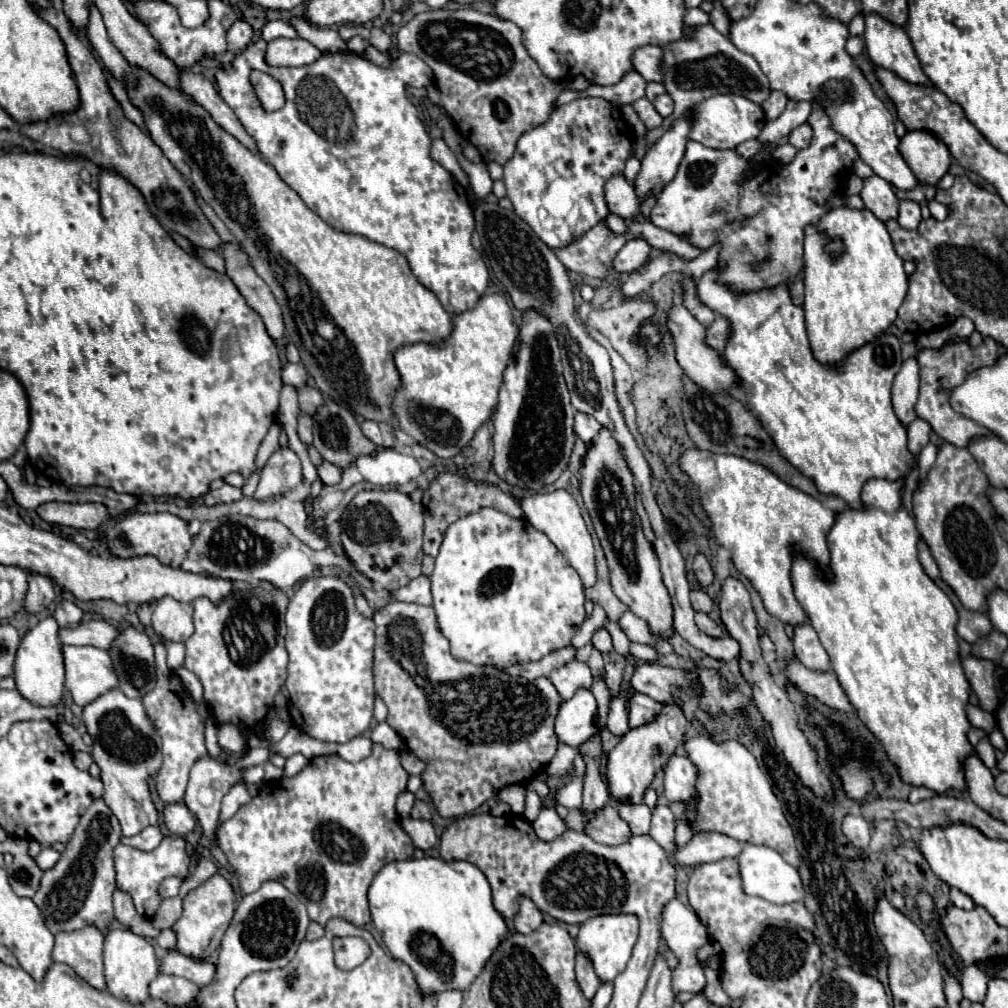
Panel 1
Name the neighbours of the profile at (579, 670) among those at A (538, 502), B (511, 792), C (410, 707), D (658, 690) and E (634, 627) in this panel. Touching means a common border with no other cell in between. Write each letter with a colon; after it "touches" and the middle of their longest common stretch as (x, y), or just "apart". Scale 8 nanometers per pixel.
A: apart
B: apart
C: touches (555, 688)
D: apart
E: apart

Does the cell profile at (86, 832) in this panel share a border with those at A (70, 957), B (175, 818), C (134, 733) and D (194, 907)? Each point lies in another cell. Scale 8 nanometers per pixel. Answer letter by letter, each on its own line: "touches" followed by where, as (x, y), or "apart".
A: touches (82, 927)
B: apart
C: touches (113, 814)
D: apart

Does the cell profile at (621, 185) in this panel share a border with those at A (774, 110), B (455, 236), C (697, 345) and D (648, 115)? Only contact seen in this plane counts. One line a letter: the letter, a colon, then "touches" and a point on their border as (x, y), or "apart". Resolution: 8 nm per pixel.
A: apart
B: apart
C: apart
D: apart

